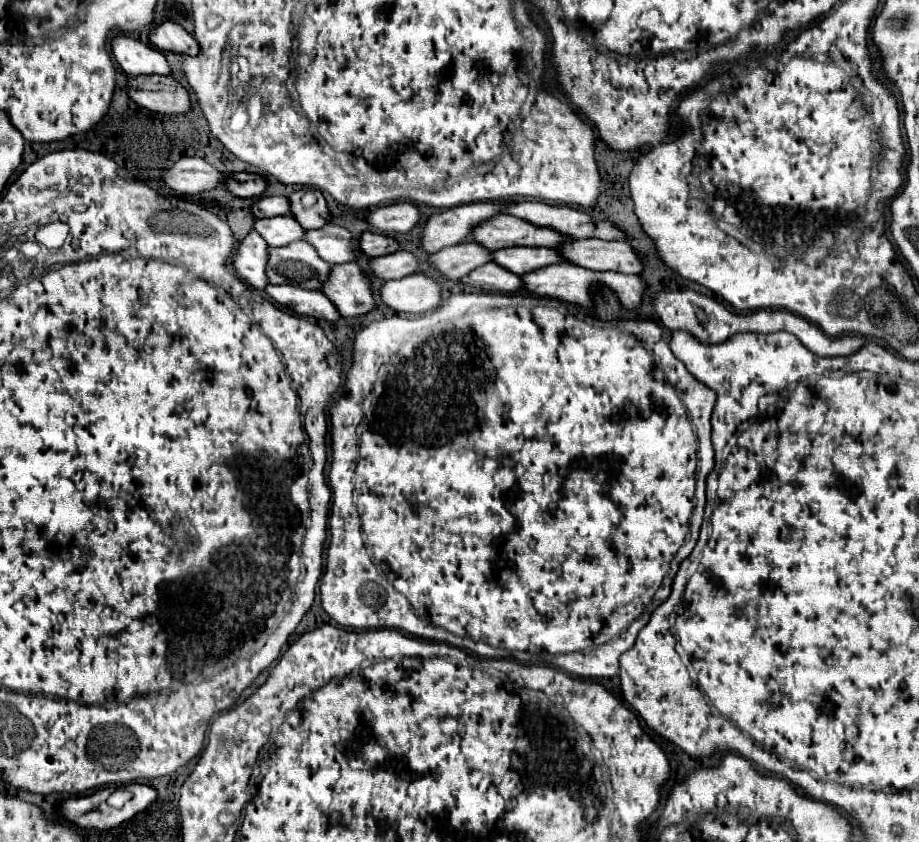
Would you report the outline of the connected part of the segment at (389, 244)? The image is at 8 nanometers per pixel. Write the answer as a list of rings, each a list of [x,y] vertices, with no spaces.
[[[363,233],[359,239],[359,247],[367,257],[379,257],[379,255],[389,255],[399,249],[399,243],[387,235],[379,233]]]

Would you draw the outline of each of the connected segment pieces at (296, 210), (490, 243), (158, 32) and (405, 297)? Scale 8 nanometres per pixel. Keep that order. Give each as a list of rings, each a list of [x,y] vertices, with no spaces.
[[[295,191],[295,193],[289,195],[291,215],[295,217],[295,221],[297,221],[305,231],[323,227],[323,225],[329,221],[329,209],[327,209],[325,197],[317,191],[317,193],[315,193],[317,201],[315,201],[311,207],[305,207],[305,205],[301,203],[301,193],[303,193],[303,191]]]
[[[495,215],[471,231],[471,241],[483,245],[489,251],[503,247],[555,247],[559,241],[567,241],[569,237],[559,237],[559,233],[551,233],[551,229],[535,229],[535,225],[527,225],[527,221],[519,221],[517,217]]]
[[[165,19],[149,31],[151,43],[161,51],[175,51],[175,53],[199,53],[197,41],[173,19]]]
[[[419,273],[397,281],[385,281],[381,287],[381,301],[397,313],[421,315],[441,303],[441,283]]]

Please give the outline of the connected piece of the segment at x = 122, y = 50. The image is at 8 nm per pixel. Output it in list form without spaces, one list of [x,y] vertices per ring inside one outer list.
[[[117,35],[111,41],[111,53],[119,67],[127,75],[169,75],[169,65],[163,57],[161,51],[143,45],[141,41],[127,37],[127,35]]]

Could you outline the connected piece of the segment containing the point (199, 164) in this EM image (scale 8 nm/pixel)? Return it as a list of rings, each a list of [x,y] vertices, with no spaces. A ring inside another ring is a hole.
[[[181,157],[163,175],[159,181],[171,189],[175,195],[195,195],[203,189],[215,189],[223,185],[225,173],[219,173],[213,165],[199,157]]]

